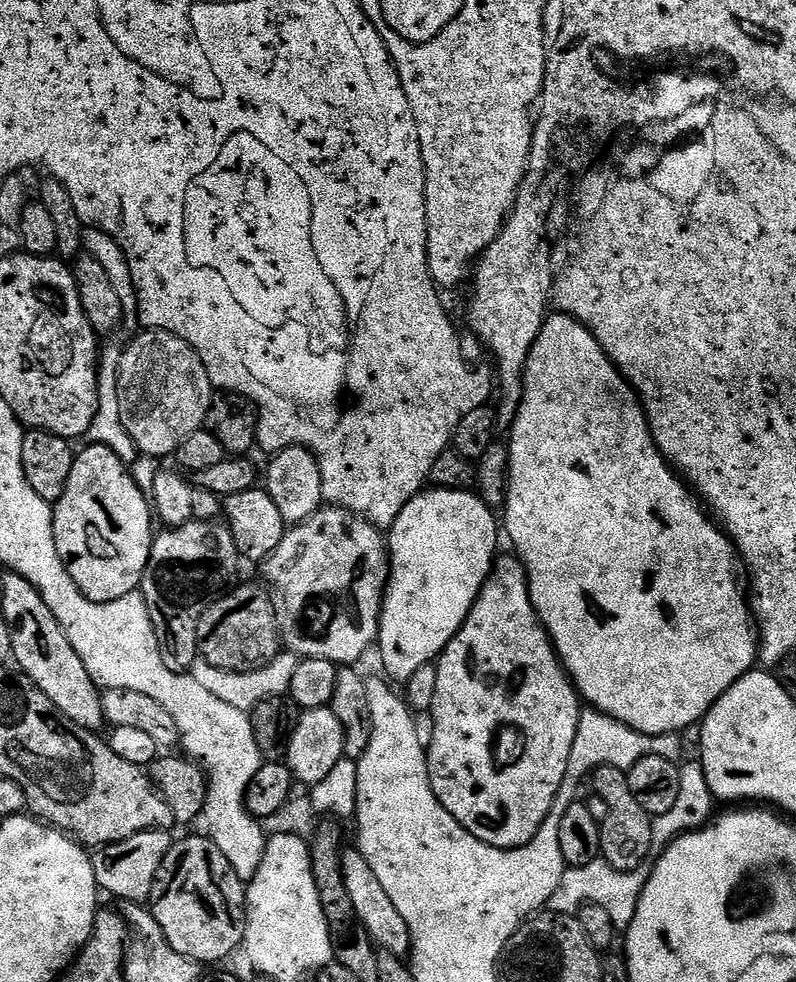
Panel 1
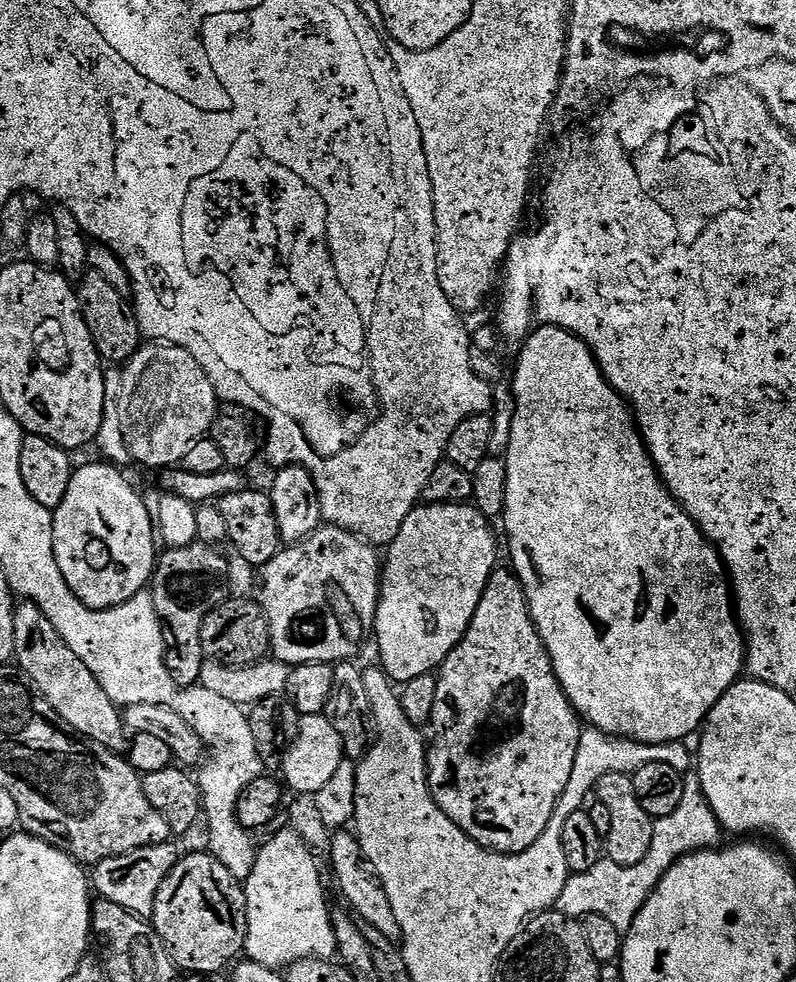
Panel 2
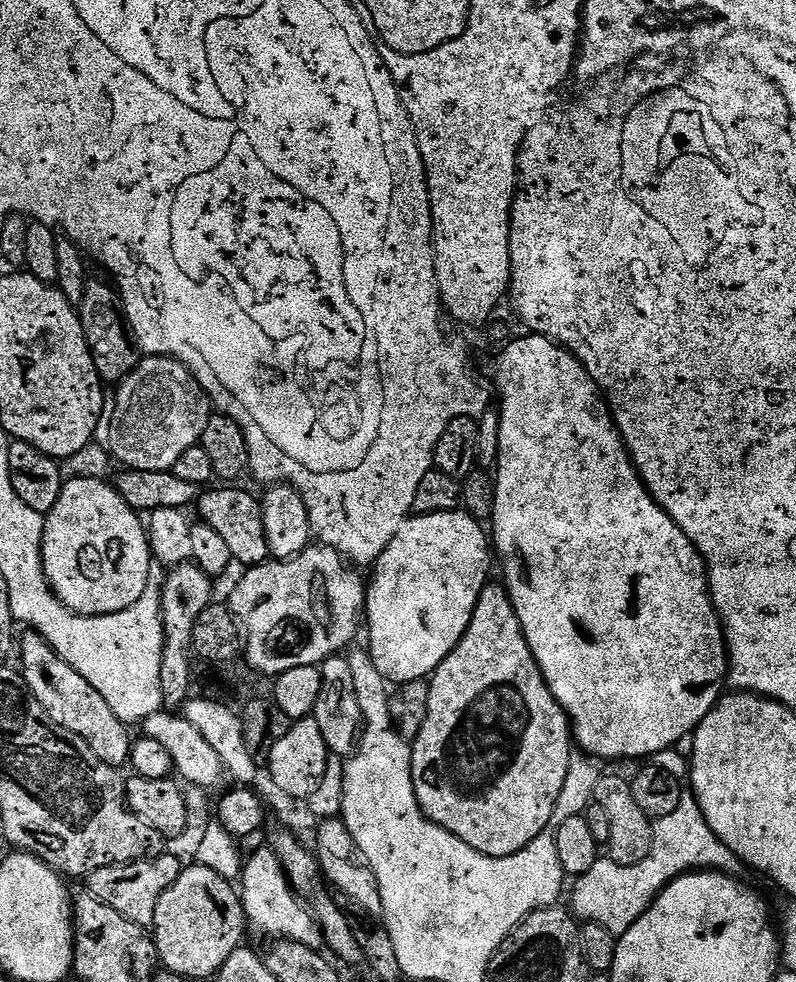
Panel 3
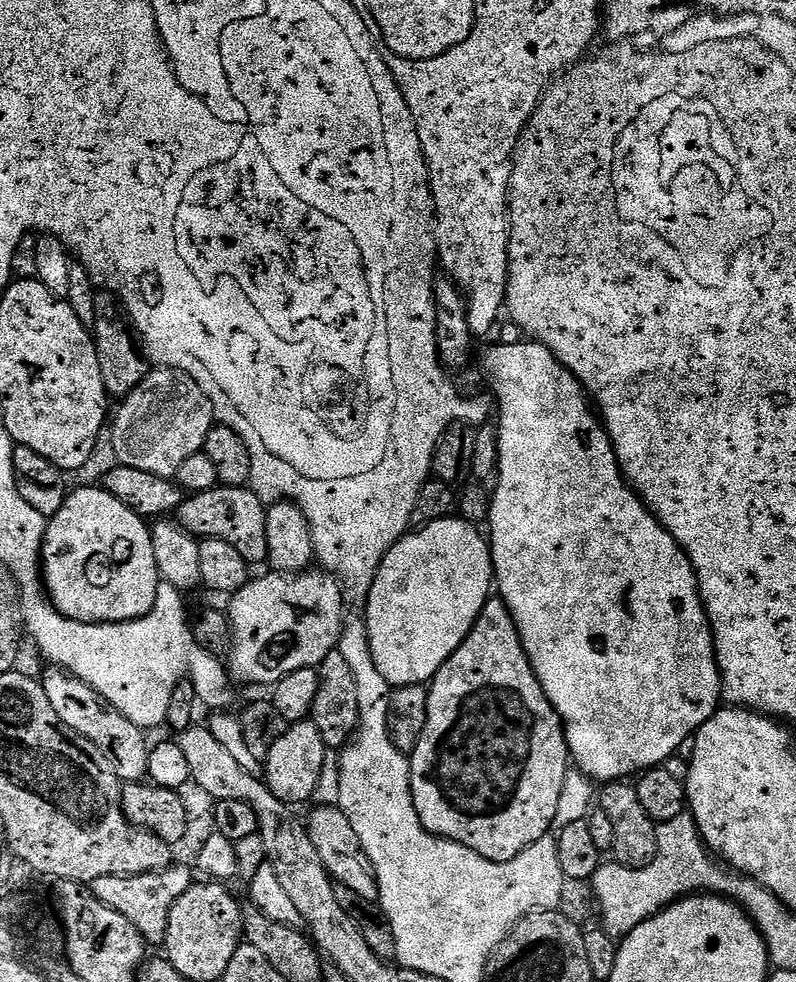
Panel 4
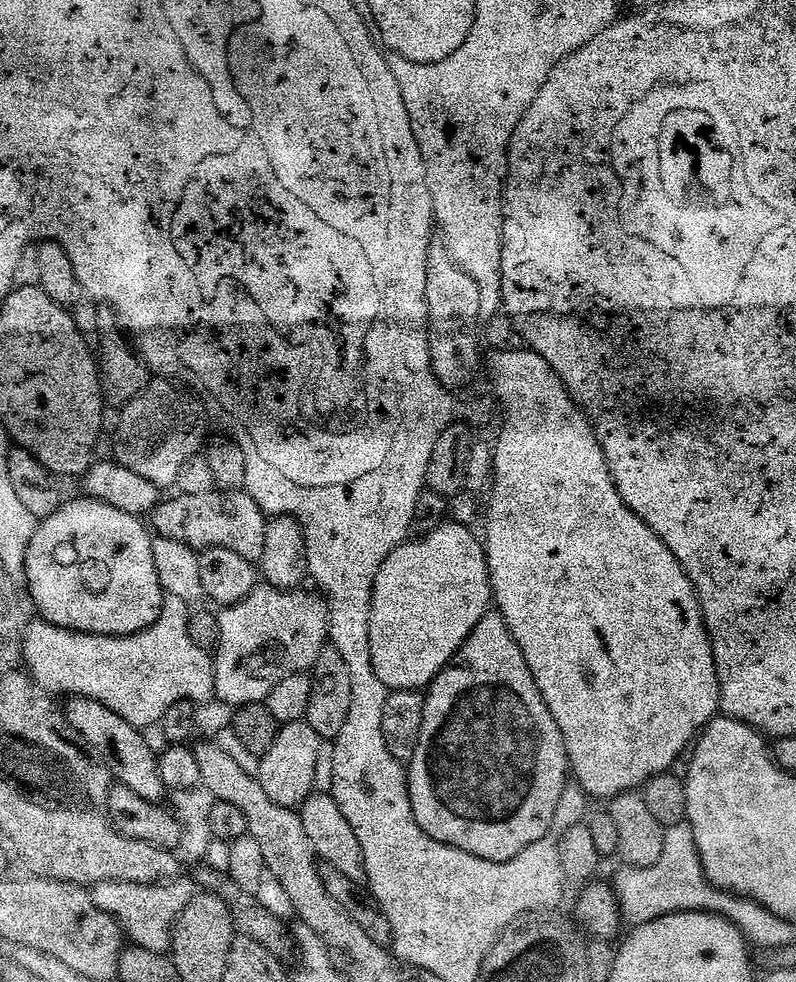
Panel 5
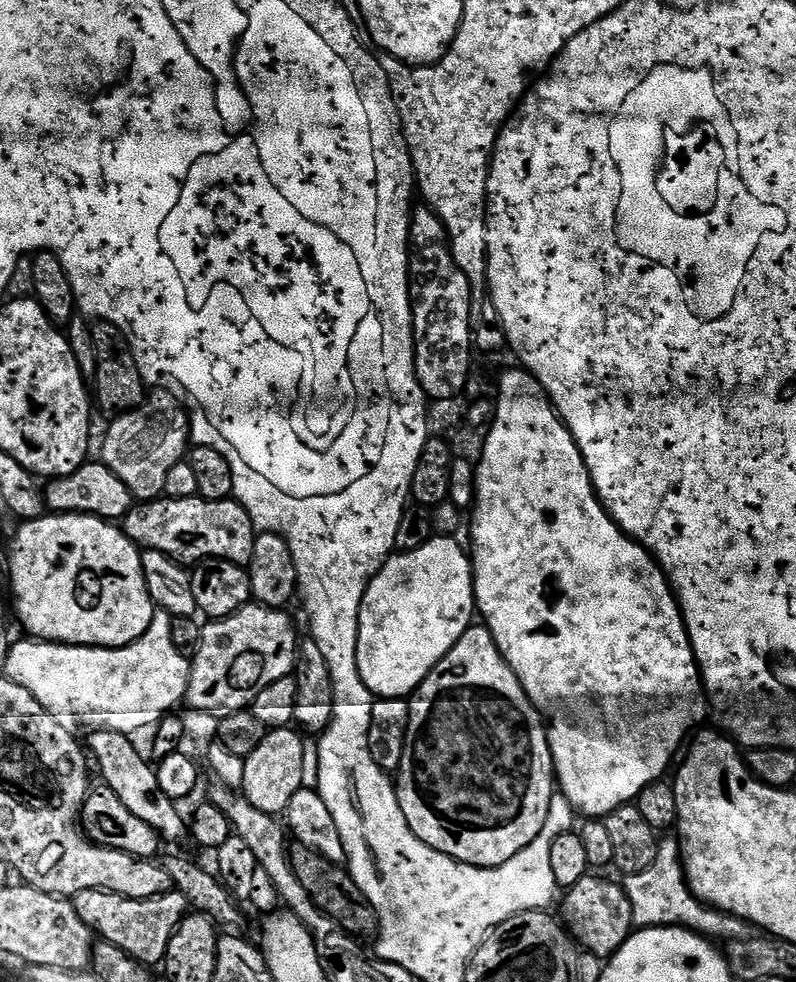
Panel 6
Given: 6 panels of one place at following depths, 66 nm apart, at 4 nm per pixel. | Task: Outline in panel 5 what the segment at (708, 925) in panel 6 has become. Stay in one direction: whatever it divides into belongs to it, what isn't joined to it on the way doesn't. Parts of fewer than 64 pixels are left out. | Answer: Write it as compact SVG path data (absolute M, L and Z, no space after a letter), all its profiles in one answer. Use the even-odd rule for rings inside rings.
M686 822L664 829L662 856L654 866L649 869L621 867L619 871L614 889L621 918L629 929L641 928L643 924L679 912L709 912L735 926L749 945L756 946L768 936L770 917L766 909L743 896L721 892L704 877L692 827Z

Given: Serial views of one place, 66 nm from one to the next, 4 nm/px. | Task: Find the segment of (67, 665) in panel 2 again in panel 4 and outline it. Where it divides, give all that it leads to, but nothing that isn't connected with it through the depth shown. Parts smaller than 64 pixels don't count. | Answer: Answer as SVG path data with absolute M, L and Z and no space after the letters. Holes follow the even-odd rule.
M55 666L47 669L48 677L43 677L42 683L46 692L46 698L50 700L50 706L70 730L82 734L106 758L110 770L122 782L140 782L148 774L148 750L150 740L147 740L145 729L140 728L130 718L126 718L114 706L110 706L99 694L86 682L82 682L76 676L69 676L62 668Z

